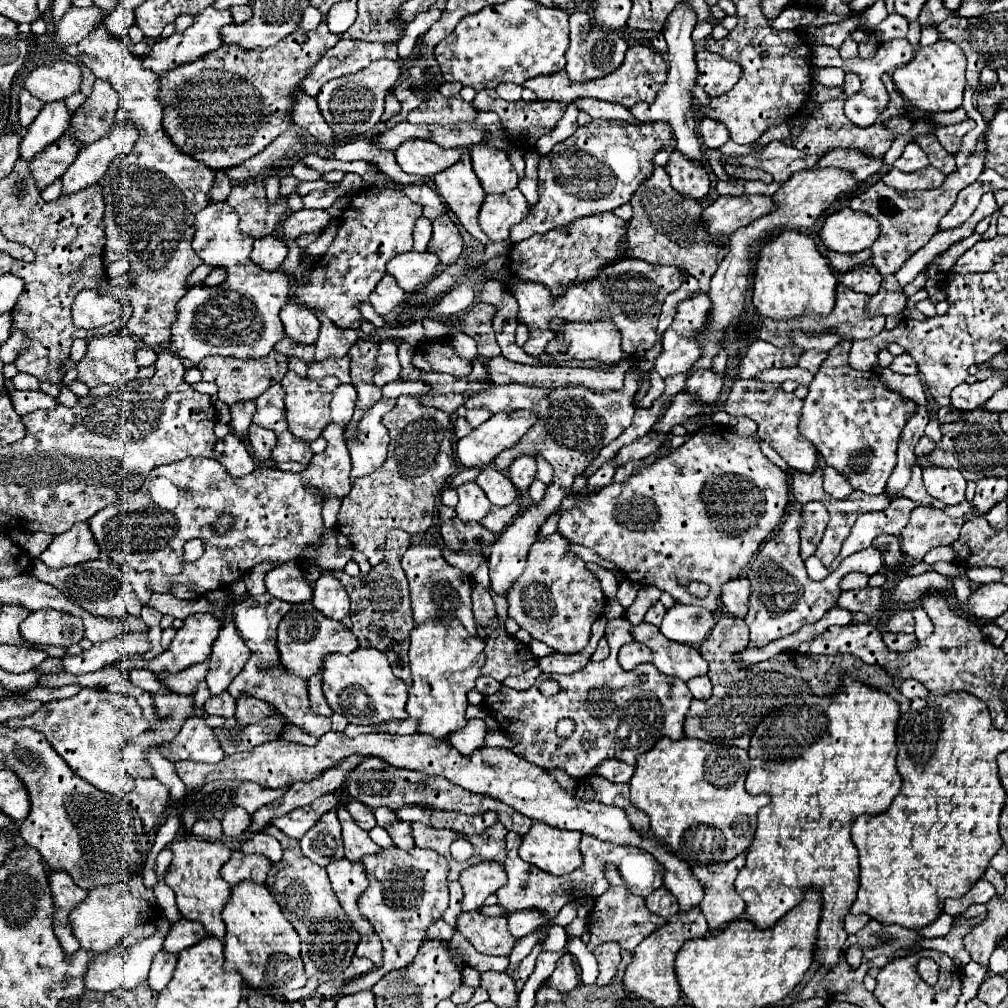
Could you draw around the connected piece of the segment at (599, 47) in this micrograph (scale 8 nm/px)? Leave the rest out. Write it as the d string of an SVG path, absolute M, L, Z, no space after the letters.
M574 12L570 16L570 46L566 52L566 72L570 80L584 82L602 78L610 72L614 72L628 50L628 40L620 32L606 32L602 28L592 28L592 18L582 12Z

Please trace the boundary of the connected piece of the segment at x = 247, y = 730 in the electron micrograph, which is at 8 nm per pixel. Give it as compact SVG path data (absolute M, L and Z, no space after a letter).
M282 714L264 718L264 720L248 724L248 726L240 724L234 718L226 718L220 728L214 728L214 734L216 734L222 750L228 756L228 754L252 750L264 742L278 740L284 724L286 724L286 718Z

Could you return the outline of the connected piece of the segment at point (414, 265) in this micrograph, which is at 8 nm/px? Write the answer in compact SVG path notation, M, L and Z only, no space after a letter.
M408 252L392 258L386 266L388 274L392 274L402 290L412 294L414 290L426 286L440 266L440 260L436 254L430 252Z

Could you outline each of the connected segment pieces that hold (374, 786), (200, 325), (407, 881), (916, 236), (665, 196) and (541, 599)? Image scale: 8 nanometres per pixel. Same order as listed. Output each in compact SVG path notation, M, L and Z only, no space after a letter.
M364 758L346 778L346 792L366 804L368 808L378 808L378 806L386 806L390 810L402 808L402 806L430 806L436 810L456 810L456 812L464 812L464 814L482 814L488 810L498 812L500 822L510 830L516 832L520 836L524 836L530 830L530 818L518 814L514 808L506 806L500 800L488 798L488 796L480 796L480 794L472 794L466 792L464 788L458 788L456 784L450 784L448 780L444 780L442 776L426 776L422 772L412 772L412 770L402 770L402 768L392 768L388 764L384 764L378 758Z
M228 202L212 204L198 214L198 230L192 248L204 264L228 268L228 278L214 288L190 288L178 304L178 318L176 324L172 324L170 352L192 364L198 364L212 354L236 356L242 360L264 358L274 344L284 338L284 326L278 312L288 300L290 278L284 272L266 272L258 264L252 264L250 252L254 238L240 232L238 222L240 218Z
M392 846L392 848L386 848L386 850L382 848L380 854L364 856L362 862L364 862L366 876L368 876L368 882L370 882L370 884L368 884L368 888L362 892L362 896L358 898L358 906L360 906L360 914L364 914L364 916L372 922L376 934L378 934L380 940L382 940L382 946L384 946L384 962L382 962L382 964L384 964L384 966L372 970L370 974L364 974L364 976L360 976L360 978L350 980L350 982L342 988L340 996L356 994L356 992L360 992L360 990L368 990L368 988L372 988L384 974L388 974L390 970L398 970L398 968L408 966L408 964L414 960L414 956L418 954L418 946L420 946L420 942L424 940L426 930L428 930L436 920L440 920L442 912L448 908L448 880L446 880L446 876L448 876L448 860L446 860L444 856L440 856L438 852L434 852L434 850L430 850L430 848L418 848L418 846L414 846L412 852L404 852L402 848Z
M984 134L976 142L976 150L968 156L968 162L960 166L956 172L946 176L944 184L934 190L920 190L920 192L900 192L896 188L886 186L884 182L874 184L870 190L858 194L852 198L850 208L852 210L864 210L872 218L876 218L882 224L882 232L878 240L872 246L872 264L882 276L894 274L916 250L920 250L936 232L942 216L954 206L956 196L962 188L976 182L978 174L984 170L984 156L986 156L986 138Z
M656 166L654 174L638 188L630 204L634 206L634 216L628 222L628 244L632 256L650 264L674 264L694 276L700 282L702 292L708 294L710 278L728 252L730 236L708 236L708 232L700 228L704 204L698 200L688 204L688 200L670 186L670 176L660 166Z
M558 532L536 540L530 546L524 574L508 588L508 616L520 624L534 640L540 640L562 654L574 654L586 648L590 626L602 616L606 596L600 582L586 570L586 562L570 550L570 542Z

